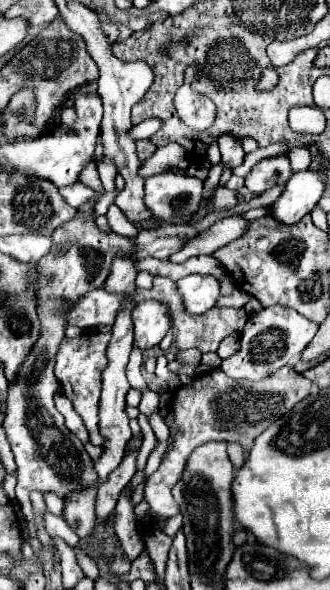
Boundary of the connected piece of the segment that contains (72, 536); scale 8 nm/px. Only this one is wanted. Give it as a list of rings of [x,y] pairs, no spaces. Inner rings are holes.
[[[47,514],[45,516],[45,526],[47,526],[47,532],[51,536],[61,536],[69,546],[77,546],[81,542],[81,538],[67,526],[67,522],[63,518],[57,518],[53,514]]]

